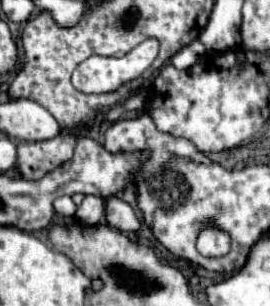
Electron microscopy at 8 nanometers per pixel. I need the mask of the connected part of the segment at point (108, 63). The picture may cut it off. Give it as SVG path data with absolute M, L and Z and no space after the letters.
M149 38L123 58L91 56L73 72L73 86L83 94L105 94L119 90L123 84L137 80L155 60L159 42Z

